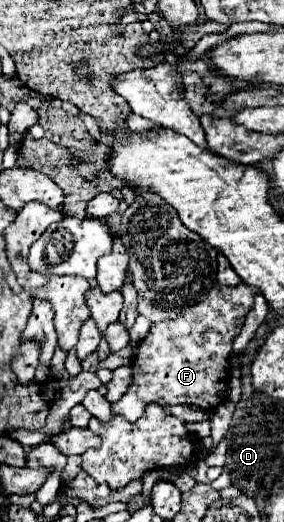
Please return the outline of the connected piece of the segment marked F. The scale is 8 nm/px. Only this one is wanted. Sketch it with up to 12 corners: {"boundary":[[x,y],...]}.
{"boundary":[[216,284],[152,324],[112,404],[226,400],[228,356],[260,290]]}

